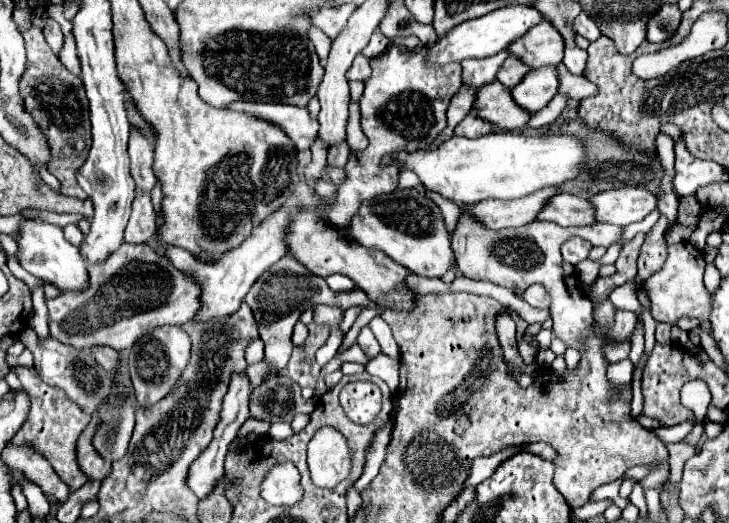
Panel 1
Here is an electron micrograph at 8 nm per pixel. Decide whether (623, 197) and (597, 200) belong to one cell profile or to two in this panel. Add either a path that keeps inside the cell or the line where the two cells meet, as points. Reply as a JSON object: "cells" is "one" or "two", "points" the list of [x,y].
{"cells":"one","points":[[609,198]]}

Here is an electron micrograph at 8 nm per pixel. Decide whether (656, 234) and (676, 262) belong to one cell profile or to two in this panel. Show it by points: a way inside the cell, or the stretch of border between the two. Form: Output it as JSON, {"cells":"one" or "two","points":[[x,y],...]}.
{"cells":"two","points":[[641,288],[643,281],[645,279],[648,279],[655,271],[658,271],[661,265],[664,265],[665,257],[667,257],[667,246]]}

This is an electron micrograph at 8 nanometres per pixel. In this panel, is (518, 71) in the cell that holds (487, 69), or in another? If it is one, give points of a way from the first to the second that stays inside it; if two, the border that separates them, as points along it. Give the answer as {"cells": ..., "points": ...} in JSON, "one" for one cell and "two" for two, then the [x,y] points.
{"cells":"two","points":[[497,79],[497,73],[499,72],[499,69],[502,67],[502,64],[506,61],[506,58],[508,58],[509,55]]}

